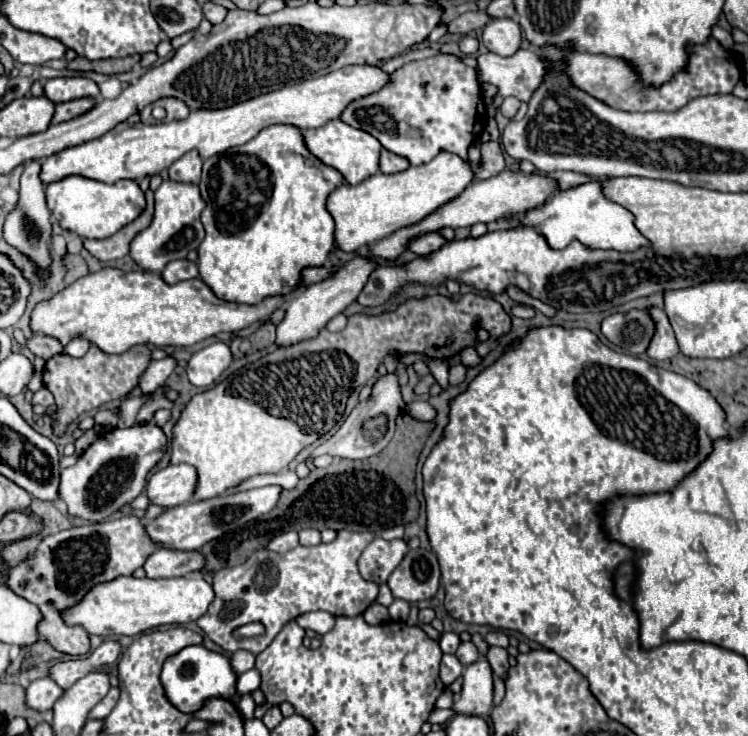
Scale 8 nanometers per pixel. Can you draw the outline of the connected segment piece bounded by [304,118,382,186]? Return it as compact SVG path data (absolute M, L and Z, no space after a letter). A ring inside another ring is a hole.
M338 118L336 120L330 120L322 128L308 128L304 132L304 142L306 142L308 150L318 160L322 160L324 164L328 164L328 166L336 168L338 172L342 172L342 176L346 178L346 182L350 182L352 186L354 184L360 184L362 180L370 178L372 174L378 172L378 160L380 160L382 144L374 136L370 136L368 132L358 130L358 128L352 128L352 126L344 124Z

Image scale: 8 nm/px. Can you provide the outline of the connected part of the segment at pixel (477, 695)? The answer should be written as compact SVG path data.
M480 658L466 666L464 686L460 696L456 696L454 710L458 714L476 714L486 716L492 710L494 694L494 674L486 658Z

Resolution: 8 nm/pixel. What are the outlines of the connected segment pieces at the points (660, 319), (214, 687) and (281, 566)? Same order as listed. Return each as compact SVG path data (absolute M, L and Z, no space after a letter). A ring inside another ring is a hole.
M650 308L650 316L656 320L656 336L652 338L652 344L648 346L648 356L652 360L670 360L674 358L678 350L678 342L674 336L674 330L666 318L666 312L660 308Z
M198 644L186 646L180 652L168 656L160 672L160 684L164 688L164 696L170 700L174 708L178 708L184 714L198 712L204 706L204 702L210 698L232 700L236 694L236 680L238 674L234 672L228 656L212 652Z
M338 532L338 538L330 544L296 546L284 556L262 548L256 550L244 564L212 572L214 600L206 614L198 618L198 626L210 640L230 654L240 648L260 654L270 646L286 622L304 612L326 610L332 616L362 614L378 594L378 584L366 582L356 568L360 552L372 542L372 538L374 536L370 532ZM256 620L266 626L264 636L246 640L232 636L234 628Z

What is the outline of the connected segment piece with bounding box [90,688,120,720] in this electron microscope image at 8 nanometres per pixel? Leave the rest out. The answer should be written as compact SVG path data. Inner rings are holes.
M110 688L108 690L108 694L90 710L90 718L92 720L96 720L96 718L106 718L110 712L112 712L112 708L116 706L116 702L118 702L118 688Z

